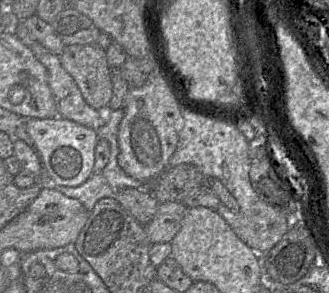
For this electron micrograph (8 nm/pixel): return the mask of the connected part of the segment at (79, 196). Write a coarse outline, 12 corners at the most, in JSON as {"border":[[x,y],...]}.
{"border":[[102,173],[77,187],[55,187],[91,212],[98,200],[116,195]]}

